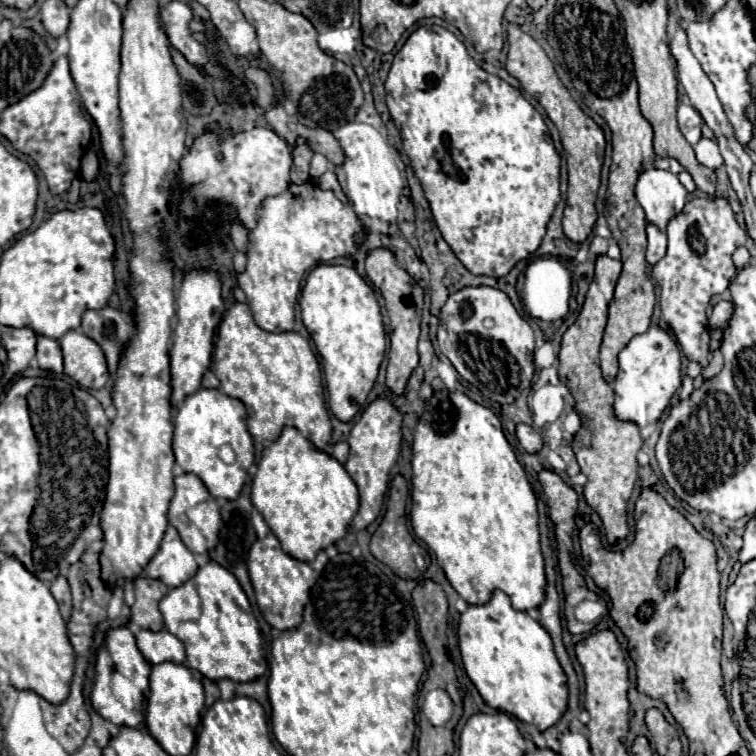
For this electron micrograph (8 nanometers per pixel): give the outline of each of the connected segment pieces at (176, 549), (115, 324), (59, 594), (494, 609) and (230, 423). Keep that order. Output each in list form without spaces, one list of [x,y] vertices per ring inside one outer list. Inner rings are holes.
[[[169,524],[167,532],[161,540],[159,552],[149,560],[143,574],[149,578],[155,578],[155,580],[161,580],[169,588],[175,588],[175,586],[183,584],[185,580],[189,580],[189,576],[193,576],[193,572],[197,572],[197,568],[199,568],[199,564],[195,560],[195,554],[191,554],[185,548],[185,544],[179,538],[177,528],[173,528]]]
[[[105,306],[101,310],[87,310],[81,320],[81,330],[103,348],[109,372],[111,376],[115,376],[119,352],[127,342],[129,334],[133,334],[133,326],[127,316],[111,306]]]
[[[57,576],[57,580],[49,582],[49,588],[51,588],[53,598],[55,598],[57,604],[59,604],[61,616],[63,616],[65,620],[69,620],[69,614],[71,614],[71,590],[69,590],[67,578],[65,578],[65,576]]]
[[[495,590],[491,600],[469,606],[459,618],[459,650],[463,666],[481,698],[539,730],[551,728],[567,708],[567,676],[559,666],[551,636],[527,612],[511,608],[507,594]]]
[[[199,388],[187,396],[175,410],[175,462],[183,472],[197,474],[211,496],[235,500],[247,478],[247,468],[253,464],[253,438],[247,430],[247,410],[241,400],[229,398],[219,390]]]

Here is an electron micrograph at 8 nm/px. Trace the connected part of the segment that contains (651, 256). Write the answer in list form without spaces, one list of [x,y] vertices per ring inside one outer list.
[[[647,224],[647,238],[649,238],[649,246],[647,246],[647,262],[653,266],[657,264],[657,260],[661,260],[661,256],[665,256],[667,252],[667,236],[657,230],[653,224]]]

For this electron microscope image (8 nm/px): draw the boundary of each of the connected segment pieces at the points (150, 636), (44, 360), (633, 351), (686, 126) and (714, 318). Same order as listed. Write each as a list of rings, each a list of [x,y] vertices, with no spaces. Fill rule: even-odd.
[[[141,630],[137,634],[137,648],[145,656],[145,660],[149,660],[149,664],[159,664],[165,660],[177,662],[177,664],[185,662],[183,642],[165,630],[159,630],[159,632]]]
[[[39,336],[37,338],[37,360],[43,370],[51,372],[63,372],[63,356],[61,356],[61,346],[57,340]]]
[[[651,324],[645,334],[635,336],[619,354],[619,374],[611,388],[615,390],[615,416],[621,422],[633,422],[639,428],[659,422],[671,396],[681,386],[681,354],[675,338]]]
[[[679,104],[677,122],[679,122],[679,128],[681,128],[683,136],[687,138],[687,142],[691,146],[697,144],[699,138],[701,138],[701,126],[703,126],[701,114],[693,106],[689,106],[689,104]]]
[[[727,300],[717,302],[717,304],[713,306],[711,316],[709,316],[709,326],[711,326],[713,330],[723,330],[723,328],[727,326],[731,314],[733,314],[733,304],[731,304],[731,302],[727,302]]]

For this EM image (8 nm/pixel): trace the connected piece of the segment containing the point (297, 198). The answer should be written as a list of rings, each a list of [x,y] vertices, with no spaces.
[[[307,180],[303,184],[293,184],[281,196],[267,196],[259,206],[257,214],[259,214],[257,226],[249,230],[247,266],[245,266],[245,272],[237,274],[237,284],[247,294],[247,304],[251,306],[259,328],[267,332],[287,332],[287,330],[293,330],[295,304],[297,304],[297,296],[301,290],[301,281],[305,272],[317,264],[329,262],[339,256],[347,256],[347,258],[355,256],[361,246],[359,242],[355,242],[355,238],[357,236],[365,238],[367,228],[349,204],[339,202],[333,190],[323,190],[313,180]]]

